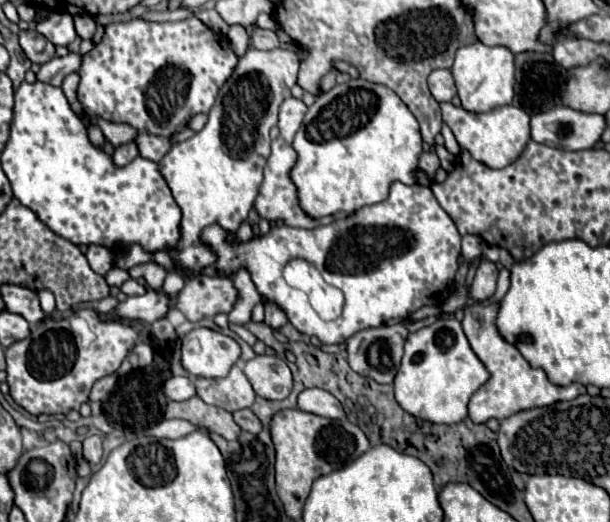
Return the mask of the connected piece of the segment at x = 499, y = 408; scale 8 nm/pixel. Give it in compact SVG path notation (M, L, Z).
M469 304L465 308L465 316L461 320L463 332L477 354L477 358L483 362L483 366L489 372L489 380L471 396L469 400L469 418L475 424L485 424L489 418L509 418L515 412L551 406L561 400L573 400L575 396L581 396L585 392L585 386L581 384L569 384L569 386L555 386L547 380L545 372L539 368L531 368L527 360L519 354L519 350L505 340L499 340L499 332L495 332L495 304L483 306L483 304Z

